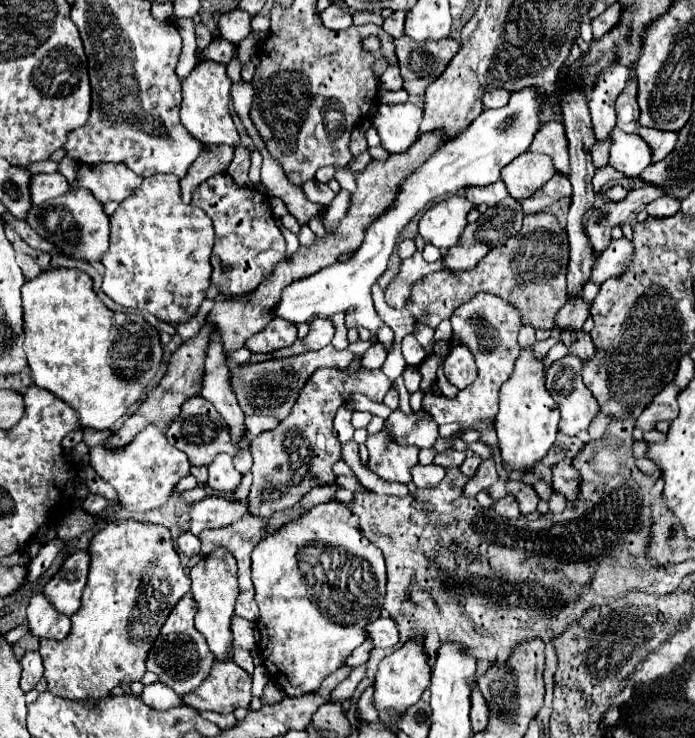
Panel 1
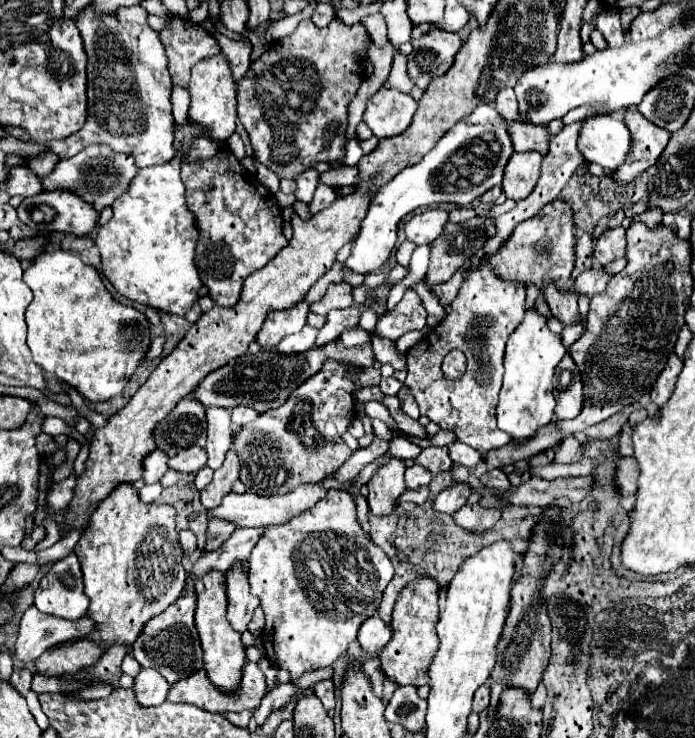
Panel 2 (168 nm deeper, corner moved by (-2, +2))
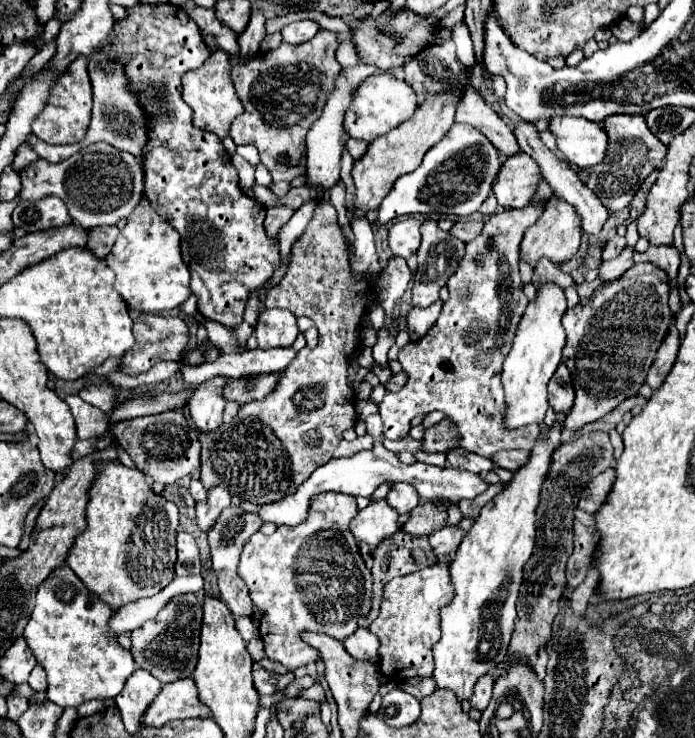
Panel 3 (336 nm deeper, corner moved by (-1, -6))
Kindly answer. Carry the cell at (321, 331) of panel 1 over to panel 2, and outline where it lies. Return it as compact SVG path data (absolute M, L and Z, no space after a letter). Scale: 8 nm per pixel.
M309 324L303 326L301 332L285 338L281 342L281 346L277 346L277 352L283 352L283 354L291 354L291 352L307 352L311 348L315 348L315 338L319 334L319 328L313 328Z

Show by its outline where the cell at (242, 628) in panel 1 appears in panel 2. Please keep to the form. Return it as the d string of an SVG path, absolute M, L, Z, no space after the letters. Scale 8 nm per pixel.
M235 562L235 568L227 572L227 596L229 596L229 610L227 620L233 630L245 632L247 624L251 622L253 610L259 606L259 600L249 592L247 574L241 570L241 562Z

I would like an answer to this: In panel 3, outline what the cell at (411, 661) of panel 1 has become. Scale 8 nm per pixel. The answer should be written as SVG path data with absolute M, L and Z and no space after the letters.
M440 560L434 566L392 578L384 586L380 614L368 626L368 630L380 640L380 672L392 682L414 676L432 676L434 672L432 646L440 640L440 610L454 598L448 566L448 560Z

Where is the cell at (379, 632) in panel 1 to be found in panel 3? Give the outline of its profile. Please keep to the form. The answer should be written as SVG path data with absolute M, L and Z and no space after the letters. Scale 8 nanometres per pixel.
M360 628L354 634L350 634L348 638L344 638L342 644L344 644L346 652L356 660L374 658L380 648L380 640L372 632L368 632L366 628Z

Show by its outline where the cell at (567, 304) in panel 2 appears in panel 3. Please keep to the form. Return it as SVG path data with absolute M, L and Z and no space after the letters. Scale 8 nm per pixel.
M540 258L538 266L534 268L532 284L534 284L534 286L540 286L542 282L550 282L550 280L556 282L556 284L560 284L562 288L568 288L568 286L574 284L574 280L570 278L570 274L562 272L554 262L550 262L550 260L546 260L546 258Z

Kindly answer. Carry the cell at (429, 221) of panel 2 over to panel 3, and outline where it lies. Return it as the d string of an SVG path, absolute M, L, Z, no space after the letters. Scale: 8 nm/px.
M406 218L400 222L394 222L388 228L388 244L394 256L408 258L412 256L420 246L420 222L414 218Z

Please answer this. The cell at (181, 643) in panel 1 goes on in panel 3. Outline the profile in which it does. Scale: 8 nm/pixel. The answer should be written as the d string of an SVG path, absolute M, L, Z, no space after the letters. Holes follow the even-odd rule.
M180 594L174 596L154 620L144 622L140 628L132 632L132 656L138 664L138 668L148 670L152 676L156 676L162 684L174 682L180 678L188 678L198 662L198 642L200 642L200 624L202 624L202 602L196 598L196 594ZM186 646L194 646L192 654L184 654L184 650L190 650Z

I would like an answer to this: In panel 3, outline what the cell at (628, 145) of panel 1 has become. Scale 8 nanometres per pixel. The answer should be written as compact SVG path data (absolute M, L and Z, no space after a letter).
M556 116L550 118L548 130L556 136L558 150L576 166L590 168L604 158L608 142L600 124L586 118Z

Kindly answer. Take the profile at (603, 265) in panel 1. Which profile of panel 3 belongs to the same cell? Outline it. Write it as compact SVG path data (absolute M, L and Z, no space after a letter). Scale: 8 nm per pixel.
M614 236L614 238L610 238L610 240L604 244L602 260L612 260L612 258L616 258L624 246L626 246L626 238L624 238L624 236Z

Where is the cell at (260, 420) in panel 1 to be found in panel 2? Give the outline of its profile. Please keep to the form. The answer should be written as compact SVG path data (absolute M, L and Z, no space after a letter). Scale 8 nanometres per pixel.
M235 406L231 412L231 418L233 418L235 426L245 426L249 422L255 422L259 418L259 414L249 406Z

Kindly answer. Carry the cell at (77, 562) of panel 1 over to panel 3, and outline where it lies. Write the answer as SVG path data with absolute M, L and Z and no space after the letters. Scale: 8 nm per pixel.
M60 566L56 568L40 586L36 592L36 606L30 614L30 620L24 628L24 640L28 644L28 648L32 650L36 662L44 668L46 676L48 676L48 700L62 706L62 708L78 708L82 702L88 700L106 700L106 698L114 698L116 694L120 694L126 678L134 672L136 662L130 654L130 650L122 648L118 638L112 636L110 632L110 618L112 618L114 610L100 602L98 596L94 596L86 584L68 568L68 566Z

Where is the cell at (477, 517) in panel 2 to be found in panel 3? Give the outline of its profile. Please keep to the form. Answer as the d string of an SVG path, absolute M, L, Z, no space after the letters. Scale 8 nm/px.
M446 526L442 530L438 530L436 534L430 534L430 546L434 550L436 558L446 558L452 556L456 546L460 544L460 538L464 538L464 532L458 526Z

